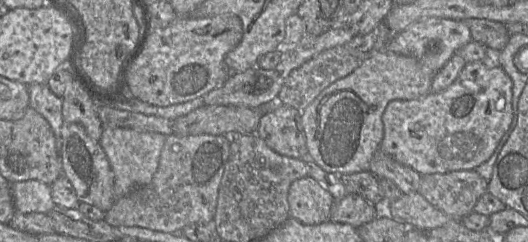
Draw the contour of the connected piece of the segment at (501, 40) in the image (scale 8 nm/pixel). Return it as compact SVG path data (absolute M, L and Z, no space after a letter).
M468 19L464 21L470 29L472 40L492 48L502 51L510 39L506 25L501 22L488 19Z

